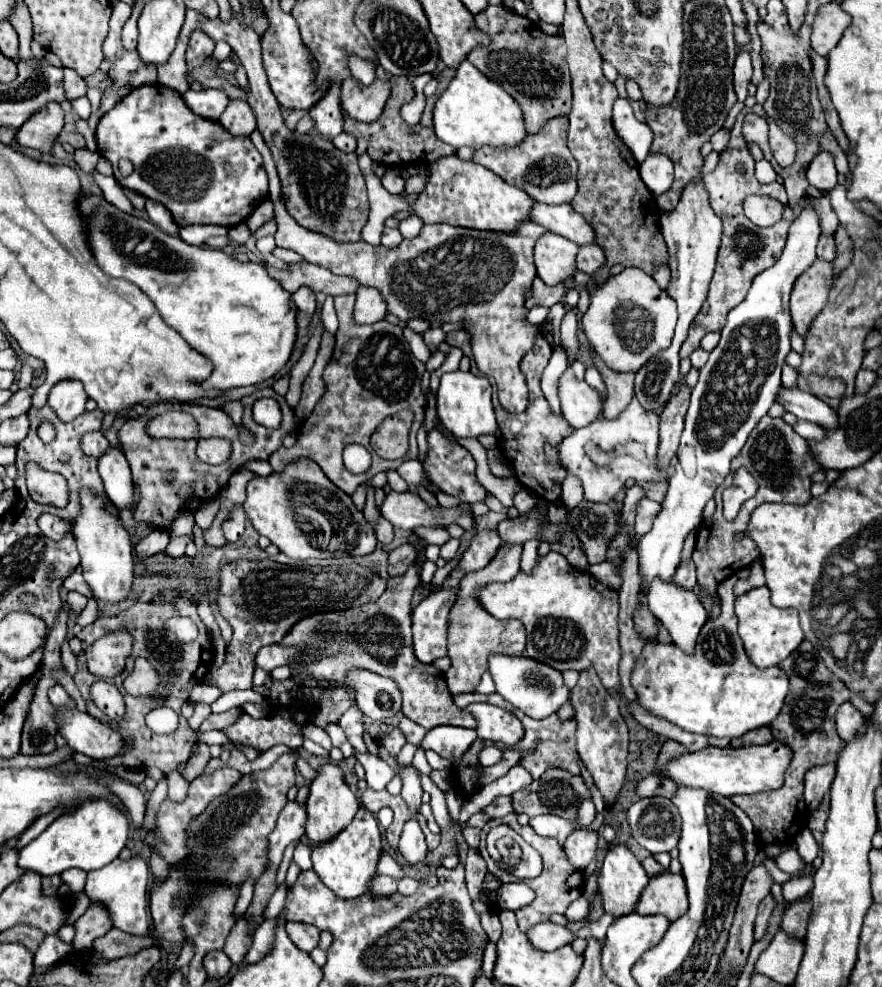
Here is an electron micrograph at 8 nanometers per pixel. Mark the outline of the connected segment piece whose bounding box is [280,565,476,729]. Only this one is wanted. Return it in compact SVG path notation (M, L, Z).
M416 565L410 567L404 575L392 577L388 581L388 589L384 595L364 607L348 609L348 611L324 611L314 613L300 619L288 635L280 641L280 645L290 647L308 647L308 651L320 651L320 659L312 663L296 663L290 671L300 671L316 681L334 681L344 683L344 675L348 669L360 667L374 671L382 677L392 677L404 697L402 713L424 729L432 729L438 725L460 725L460 727L476 727L476 721L466 711L458 709L452 703L452 695L448 685L438 669L430 663L420 663L416 655L412 655L412 633L410 633L410 613L412 613L412 595L420 585Z

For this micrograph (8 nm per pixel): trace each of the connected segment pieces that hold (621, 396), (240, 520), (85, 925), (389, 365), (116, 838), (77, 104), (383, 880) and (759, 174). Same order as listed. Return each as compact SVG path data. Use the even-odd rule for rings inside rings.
M594 357L594 363L608 387L602 415L606 419L616 419L624 411L624 407L628 407L628 401L632 401L634 397L634 375L612 371L604 365L604 361L600 361L600 357Z
M240 505L232 507L232 511L230 511L230 519L226 519L226 521L222 523L222 531L224 531L224 535L226 535L228 541L234 543L234 541L240 539L240 535L244 533L244 521L246 521L246 513L244 513L244 509L242 509Z
M92 903L74 925L76 925L76 937L72 941L74 951L90 951L92 941L112 929L112 921L108 919L108 911L104 911L104 903Z
M338 295L334 297L334 305L340 327L336 331L334 357L328 361L322 375L326 383L326 393L316 403L310 417L302 423L296 443L292 447L280 447L276 455L272 455L270 465L274 471L282 471L286 463L298 457L310 457L322 467L322 471L326 473L328 479L332 479L332 483L336 483L342 491L352 495L360 483L368 481L378 471L398 469L404 463L404 459L418 457L416 431L424 421L424 405L426 405L420 381L426 371L426 365L414 357L410 345L402 335L402 327L384 321L372 325L358 325L354 321L354 295ZM402 409L414 413L410 429L410 449L402 459L394 461L380 459L370 447L370 435L388 415ZM348 443L360 443L372 453L372 467L366 473L354 475L344 467L342 451Z
M88 799L88 803L80 803L80 811L72 811L72 815L60 815L40 837L28 843L20 851L20 867L26 871L34 871L38 875L58 875L70 867L78 867L84 871L100 869L118 857L128 839L128 819L126 813L118 807L112 807L106 799Z
M86 96L80 97L78 99L74 99L74 101L70 101L74 109L76 109L76 113L82 119L87 120L90 117L92 108L89 99Z
M380 875L378 883L374 879L374 893L376 895L392 895L392 893L396 893L396 887L398 887L398 879L394 879L394 877Z
M763 159L755 164L755 177L763 185L775 182L777 173L767 160Z

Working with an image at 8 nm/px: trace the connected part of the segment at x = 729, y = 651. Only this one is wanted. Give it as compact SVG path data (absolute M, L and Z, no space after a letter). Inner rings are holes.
M730 575L718 585L722 613L704 623L692 655L684 655L676 643L648 641L632 669L630 681L636 691L636 703L684 731L716 737L742 737L750 729L770 725L780 713L788 693L788 677L784 671L778 667L758 669L744 653L734 615L732 587L736 581L738 577Z

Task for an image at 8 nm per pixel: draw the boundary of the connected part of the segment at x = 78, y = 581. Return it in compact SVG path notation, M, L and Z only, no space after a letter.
M74 571L70 577L66 577L66 579L64 579L64 587L66 587L68 591L78 591L78 593L90 597L88 585L86 585L86 581L84 581L84 577L82 577L80 571Z

